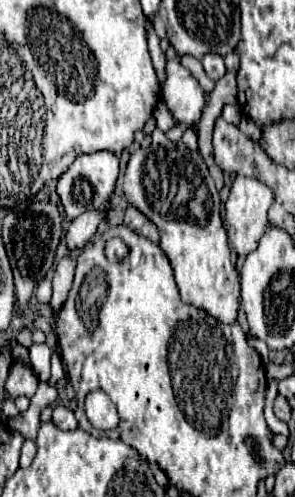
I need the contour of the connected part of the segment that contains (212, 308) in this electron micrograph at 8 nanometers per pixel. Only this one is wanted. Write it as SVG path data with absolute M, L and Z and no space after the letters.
M158 128L148 150L138 148L126 168L128 202L160 230L160 248L168 256L180 296L224 324L234 324L240 308L240 276L232 264L228 234L220 216L220 192L198 150L170 142Z

